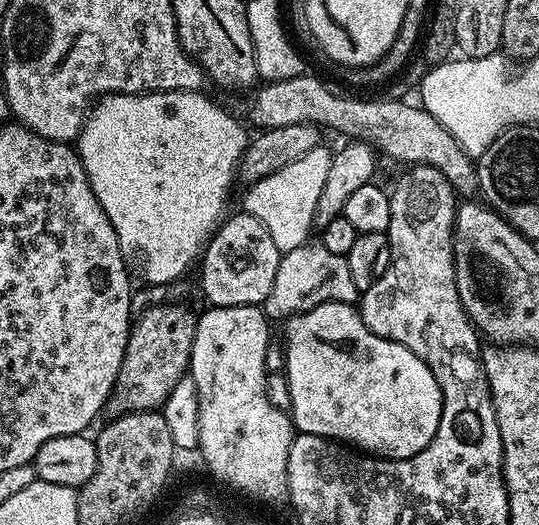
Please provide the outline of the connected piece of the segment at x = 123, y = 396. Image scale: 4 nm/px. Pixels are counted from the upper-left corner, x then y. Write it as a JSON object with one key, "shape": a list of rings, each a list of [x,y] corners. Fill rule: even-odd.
{"shape":[[[160,302],[157,306],[150,306],[141,315],[140,313],[137,315],[128,334],[128,343],[122,368],[118,372],[118,380],[104,409],[107,417],[120,417],[123,414],[163,407],[174,384],[178,384],[178,380],[189,373],[197,317],[197,311],[192,311],[184,302]]]}

